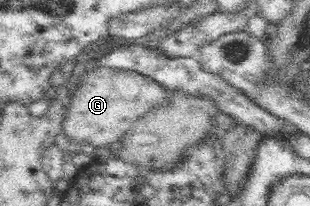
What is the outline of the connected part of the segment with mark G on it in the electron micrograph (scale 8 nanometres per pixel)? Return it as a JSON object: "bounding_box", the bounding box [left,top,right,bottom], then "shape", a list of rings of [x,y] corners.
{"bounding_box":[63,67,174,149],"shape":[[[89,67],[76,97],[67,103],[63,133],[74,143],[83,143],[87,149],[116,147],[120,143],[114,141],[122,139],[138,119],[146,117],[152,109],[168,107],[173,97],[174,94],[147,75],[120,71],[118,68]]]}

